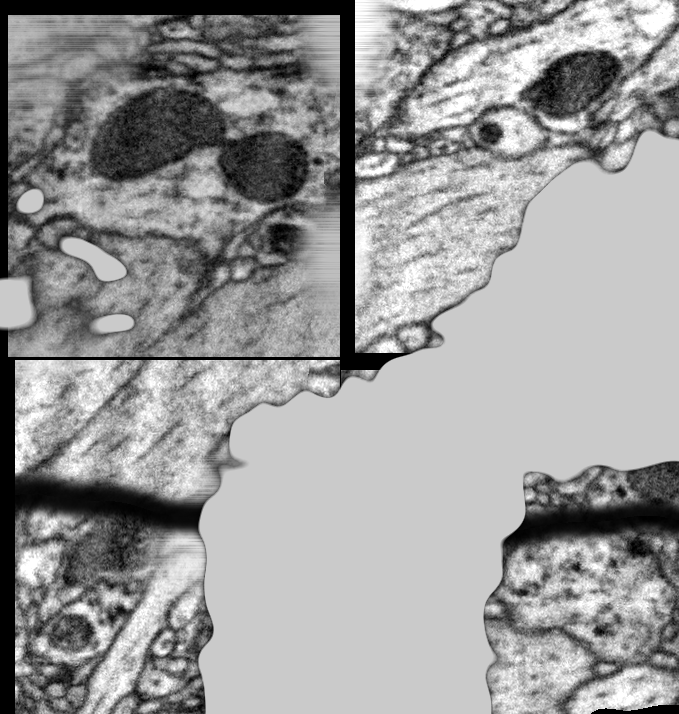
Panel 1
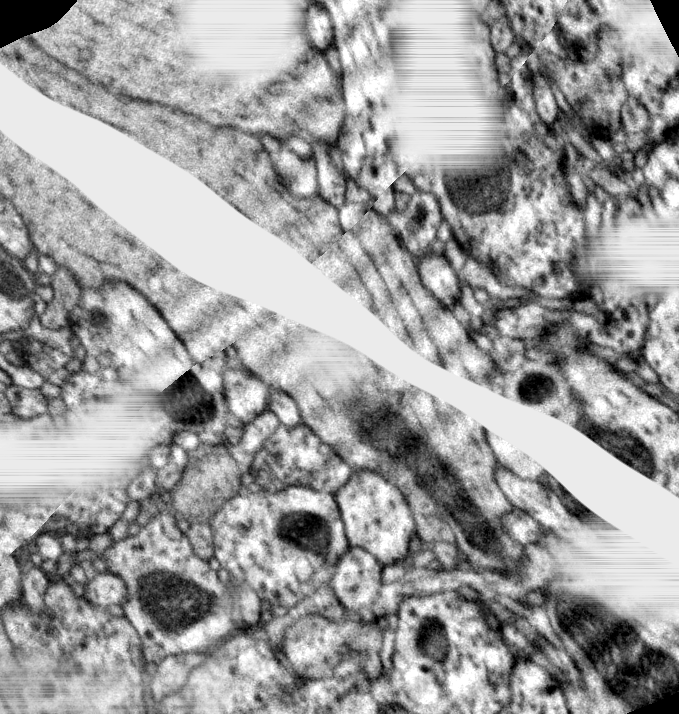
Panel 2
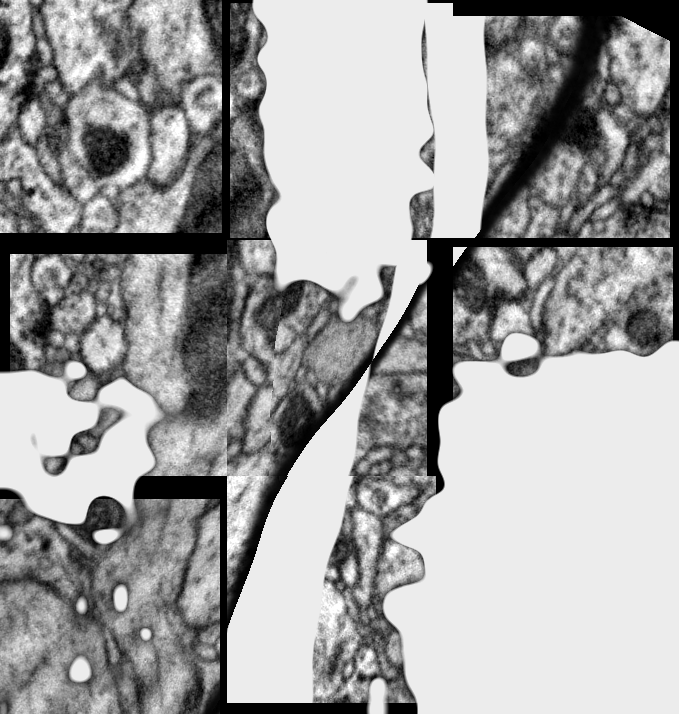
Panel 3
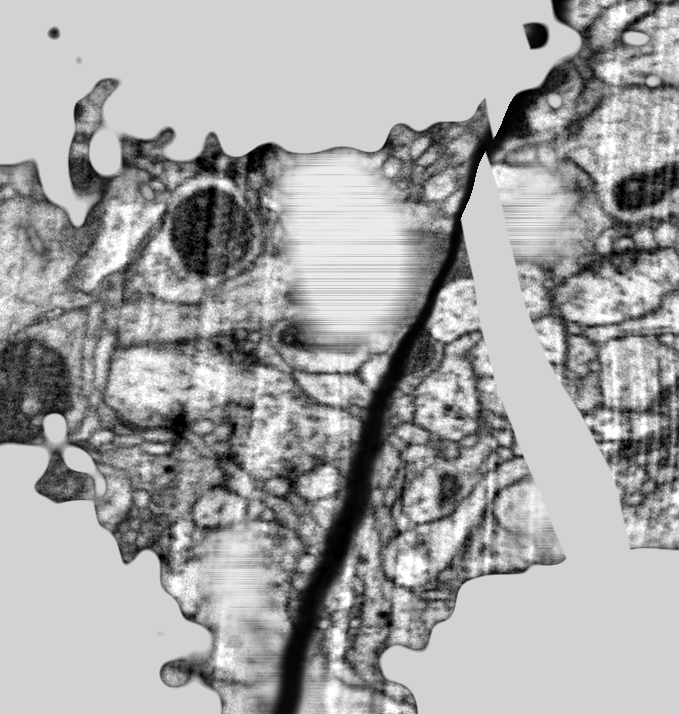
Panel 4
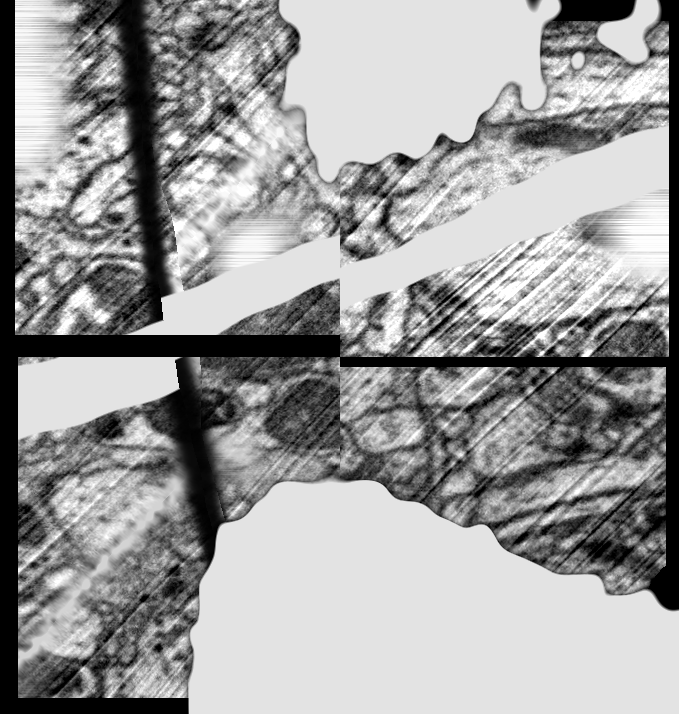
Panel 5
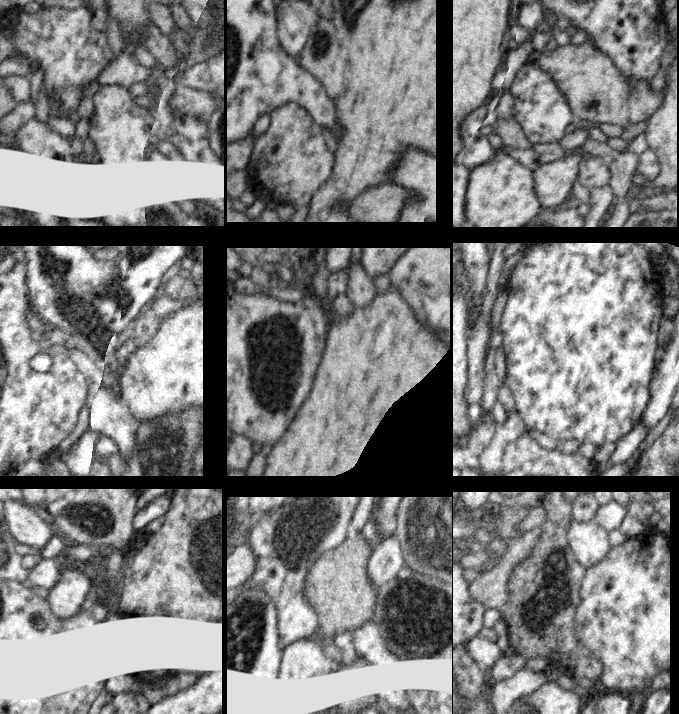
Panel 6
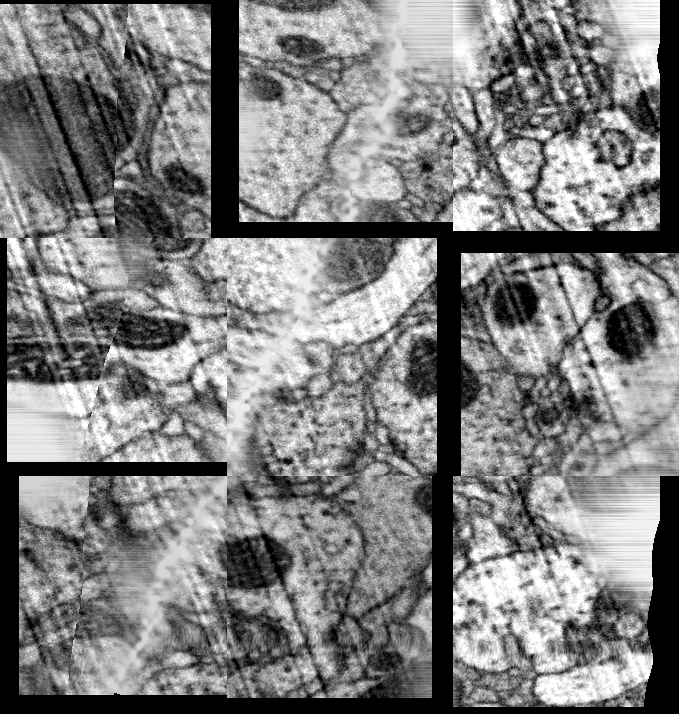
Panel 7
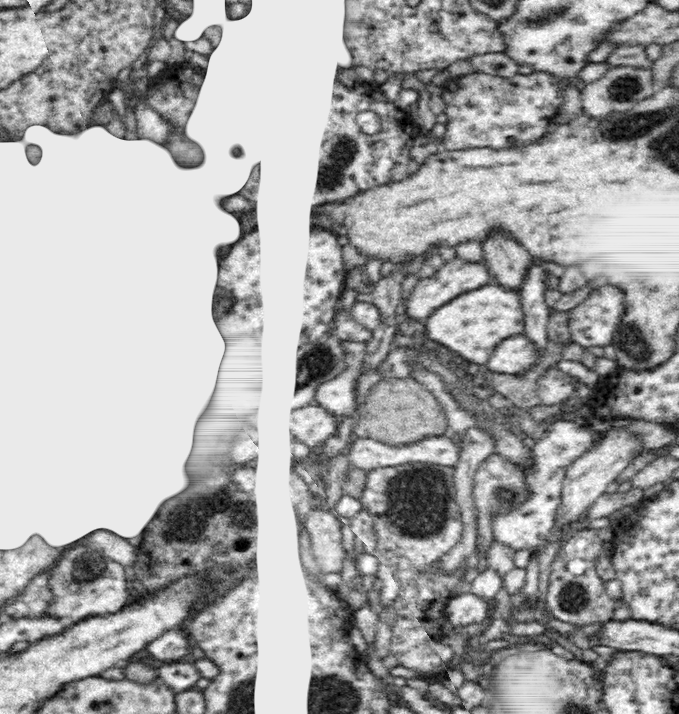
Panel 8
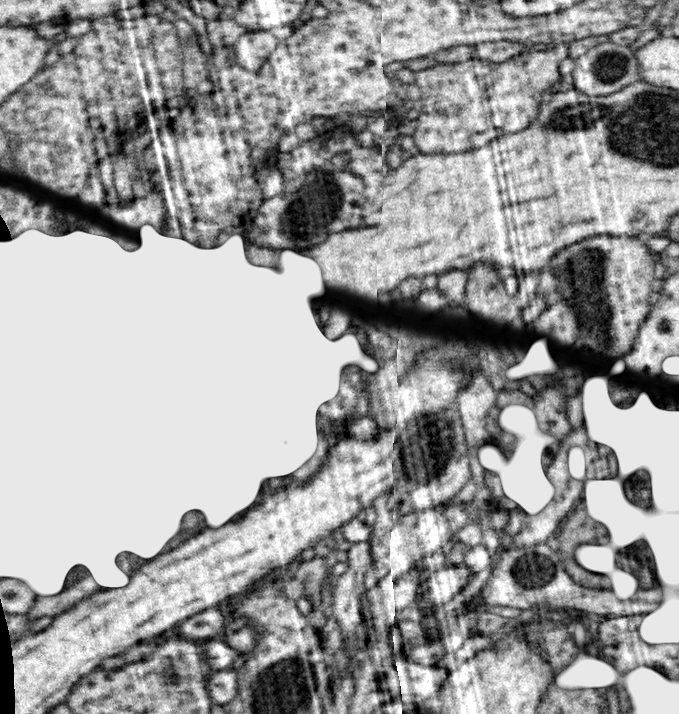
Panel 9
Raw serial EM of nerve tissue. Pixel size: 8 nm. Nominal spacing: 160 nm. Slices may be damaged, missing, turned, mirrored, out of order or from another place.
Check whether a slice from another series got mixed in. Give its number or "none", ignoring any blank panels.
7

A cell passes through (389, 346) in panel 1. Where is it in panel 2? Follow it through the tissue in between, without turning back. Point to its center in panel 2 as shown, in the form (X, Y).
(248, 398)

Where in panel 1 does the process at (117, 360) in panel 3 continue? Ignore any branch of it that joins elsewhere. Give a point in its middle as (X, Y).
(369, 165)

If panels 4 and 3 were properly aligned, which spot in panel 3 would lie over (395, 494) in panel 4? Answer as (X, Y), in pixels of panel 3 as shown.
(418, 321)

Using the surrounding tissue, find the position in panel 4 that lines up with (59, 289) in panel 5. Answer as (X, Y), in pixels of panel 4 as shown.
(147, 207)

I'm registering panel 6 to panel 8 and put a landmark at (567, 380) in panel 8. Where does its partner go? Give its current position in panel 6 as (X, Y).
(580, 164)

